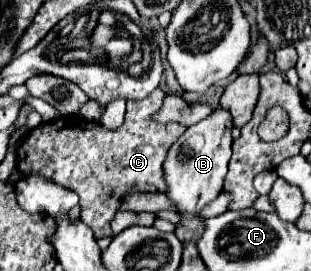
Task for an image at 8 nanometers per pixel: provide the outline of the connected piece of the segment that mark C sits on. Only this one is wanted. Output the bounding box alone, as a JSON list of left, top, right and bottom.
[18,89,184,237]

